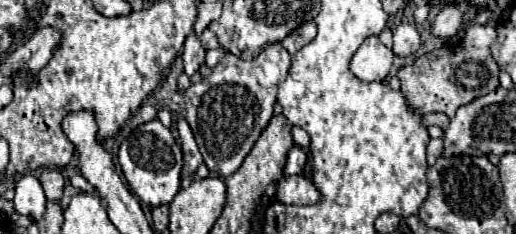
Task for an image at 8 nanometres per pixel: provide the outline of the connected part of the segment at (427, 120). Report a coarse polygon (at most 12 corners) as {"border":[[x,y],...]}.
{"border":[[443,113],[423,115],[424,126],[448,128],[450,118]]}

